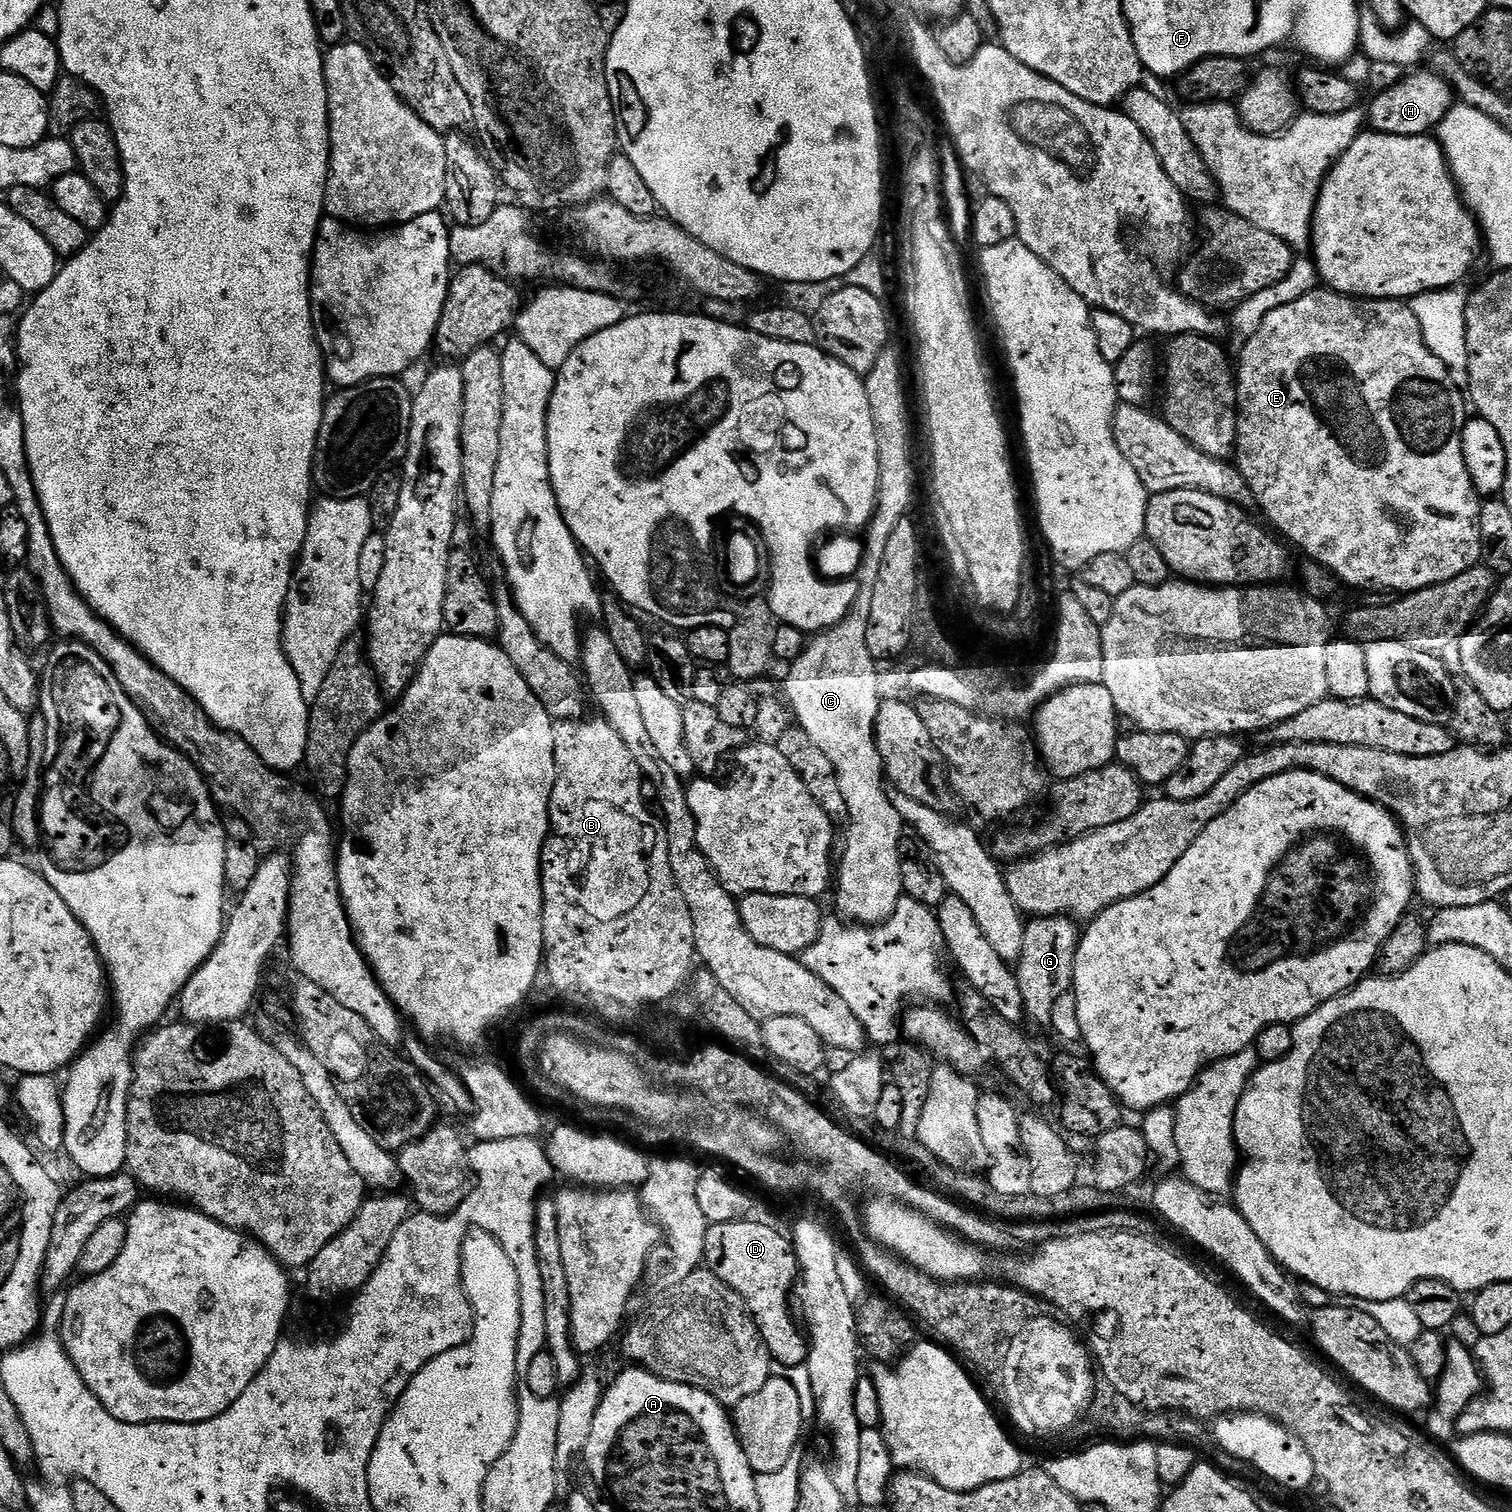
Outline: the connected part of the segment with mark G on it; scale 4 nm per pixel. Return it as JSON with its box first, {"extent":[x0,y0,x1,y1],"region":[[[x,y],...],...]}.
{"extent":[1014,916,1081,1025],"region":[[[1041,916],[1024,925],[1022,954],[1014,971],[1018,986],[1022,986],[1024,1015],[1036,1024],[1051,1025],[1051,1015],[1058,998],[1072,992],[1074,958],[1080,945],[1081,929],[1071,916]]]}

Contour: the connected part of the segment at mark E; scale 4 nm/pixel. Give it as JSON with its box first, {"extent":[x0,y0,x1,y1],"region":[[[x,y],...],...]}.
{"extent":[1234,290,1482,594],"region":[[[1317,290],[1306,294],[1302,298],[1298,298],[1298,302],[1289,302],[1287,306],[1278,306],[1278,310],[1266,314],[1266,318],[1262,321],[1262,326],[1258,326],[1258,334],[1254,334],[1254,338],[1250,338],[1245,342],[1243,348],[1239,349],[1238,356],[1240,356],[1240,364],[1238,360],[1238,367],[1235,369],[1237,414],[1234,463],[1236,467],[1239,468],[1240,473],[1246,478],[1246,482],[1250,486],[1258,508],[1260,504],[1261,510],[1268,515],[1268,520],[1273,525],[1270,523],[1268,524],[1271,525],[1289,545],[1297,544],[1297,546],[1308,555],[1307,559],[1309,561],[1318,563],[1324,568],[1327,568],[1339,583],[1341,580],[1342,583],[1349,584],[1352,588],[1373,588],[1376,592],[1396,592],[1392,594],[1417,592],[1420,588],[1429,588],[1438,582],[1446,582],[1450,578],[1454,578],[1458,574],[1465,572],[1468,568],[1473,567],[1473,565],[1481,559],[1480,506],[1482,500],[1476,491],[1470,474],[1466,470],[1466,458],[1462,458],[1462,434],[1464,433],[1465,423],[1470,416],[1470,413],[1464,409],[1466,396],[1465,393],[1464,396],[1460,393],[1461,385],[1452,377],[1447,366],[1432,353],[1430,346],[1426,346],[1424,335],[1422,334],[1422,326],[1418,326],[1418,318],[1414,318],[1414,310],[1412,309],[1411,303],[1403,300],[1361,300],[1359,296],[1344,296],[1341,292]]]}

